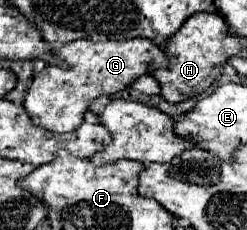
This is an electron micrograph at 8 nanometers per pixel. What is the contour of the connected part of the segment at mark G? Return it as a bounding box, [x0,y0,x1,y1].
[25,39,167,133]

